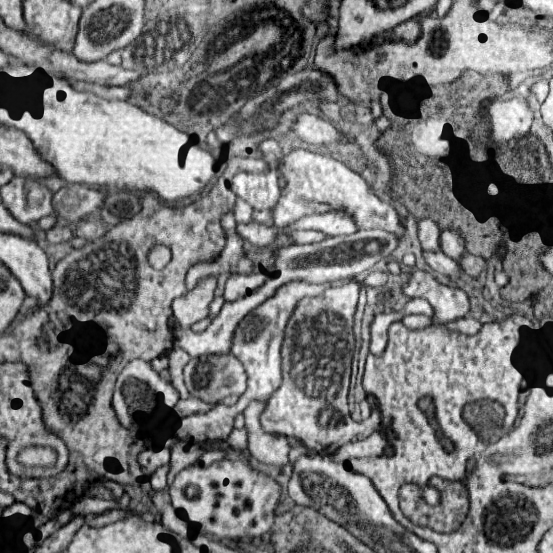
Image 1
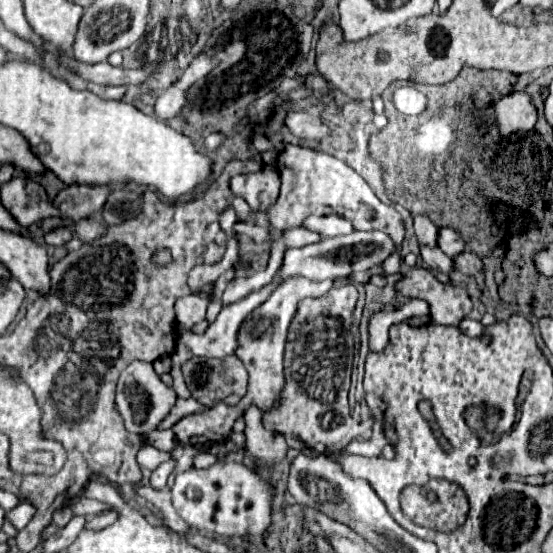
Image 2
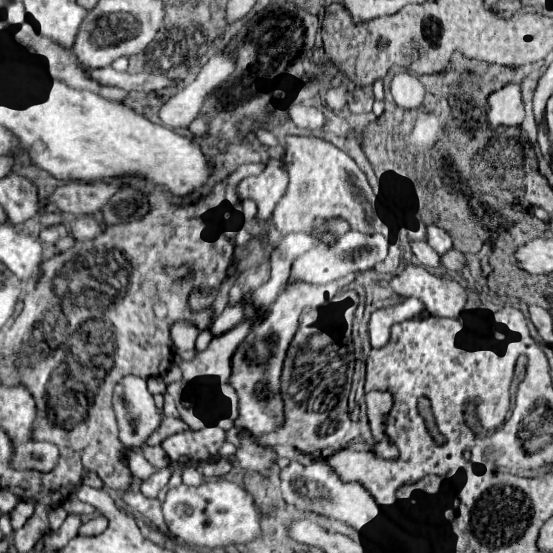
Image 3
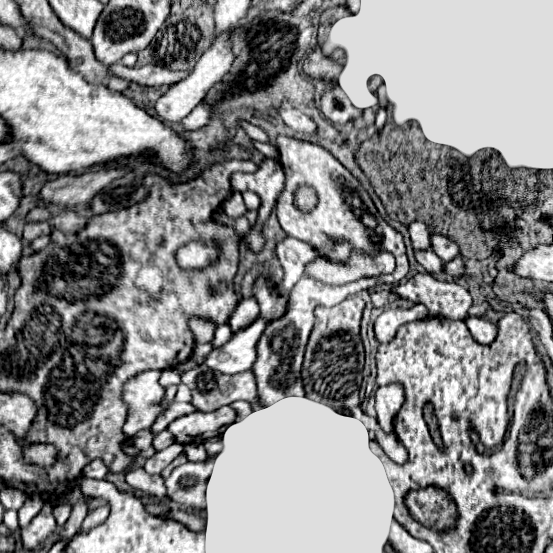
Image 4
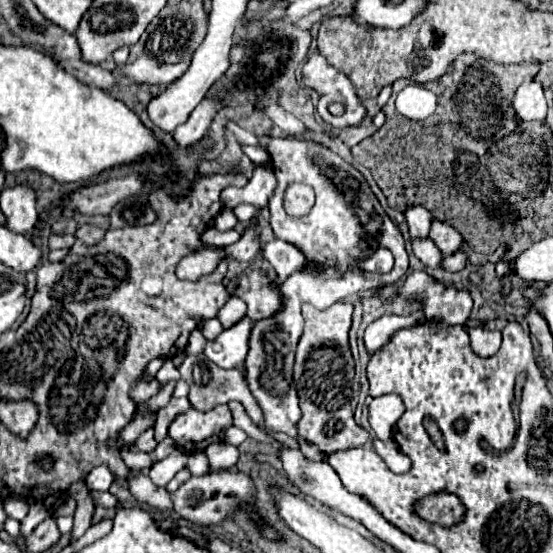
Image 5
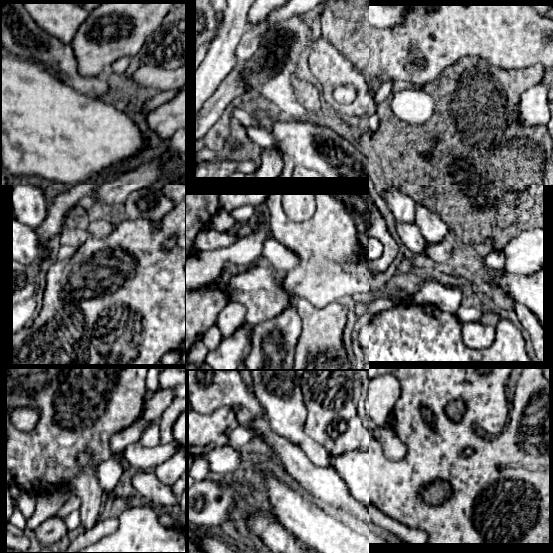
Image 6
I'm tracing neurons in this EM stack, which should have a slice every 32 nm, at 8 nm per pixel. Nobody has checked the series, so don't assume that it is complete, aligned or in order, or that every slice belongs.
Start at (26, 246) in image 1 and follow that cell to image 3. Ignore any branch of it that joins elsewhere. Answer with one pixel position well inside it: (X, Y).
(21, 253)

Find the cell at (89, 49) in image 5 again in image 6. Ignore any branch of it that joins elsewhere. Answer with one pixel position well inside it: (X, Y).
(117, 29)

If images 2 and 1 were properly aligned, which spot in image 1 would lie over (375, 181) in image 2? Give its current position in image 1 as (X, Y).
(375, 181)

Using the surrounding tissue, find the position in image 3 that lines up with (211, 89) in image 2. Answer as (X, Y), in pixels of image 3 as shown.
(222, 94)

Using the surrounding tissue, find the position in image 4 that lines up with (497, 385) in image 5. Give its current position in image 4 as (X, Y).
(494, 375)

